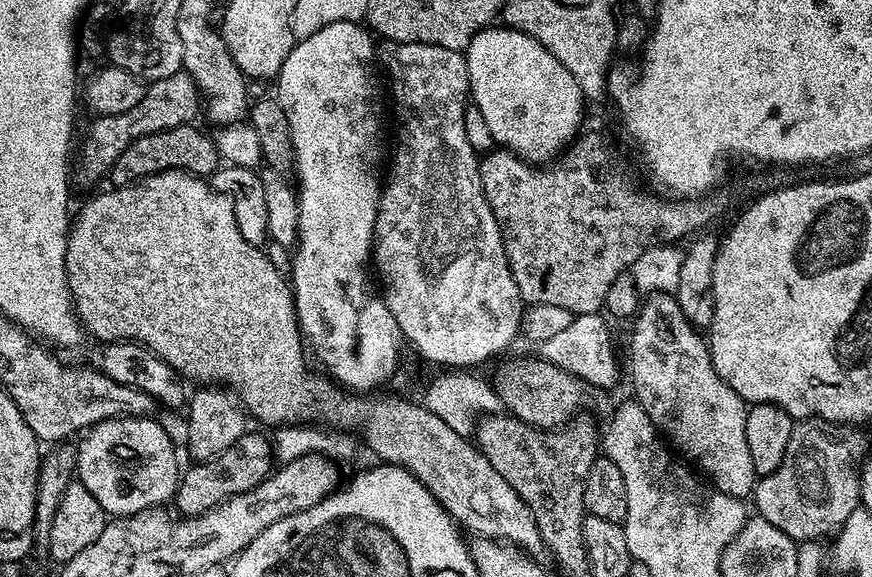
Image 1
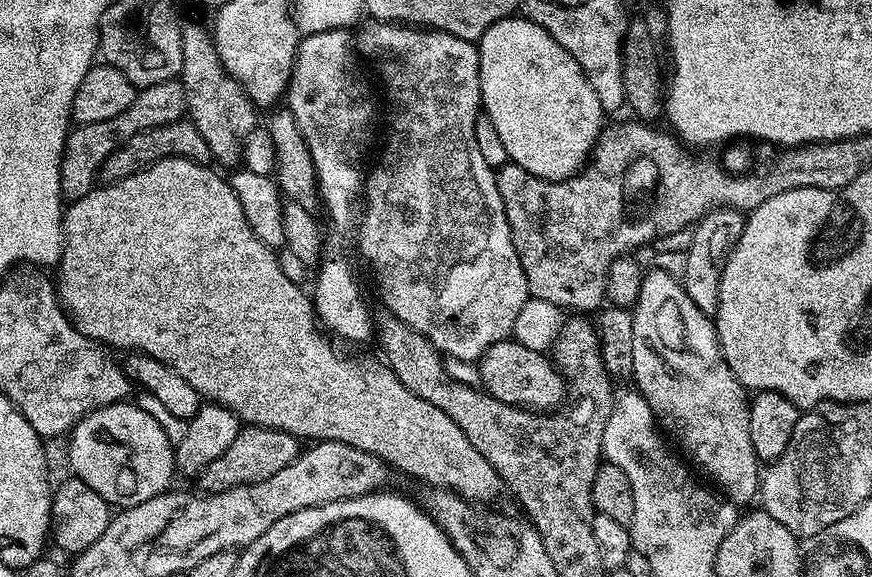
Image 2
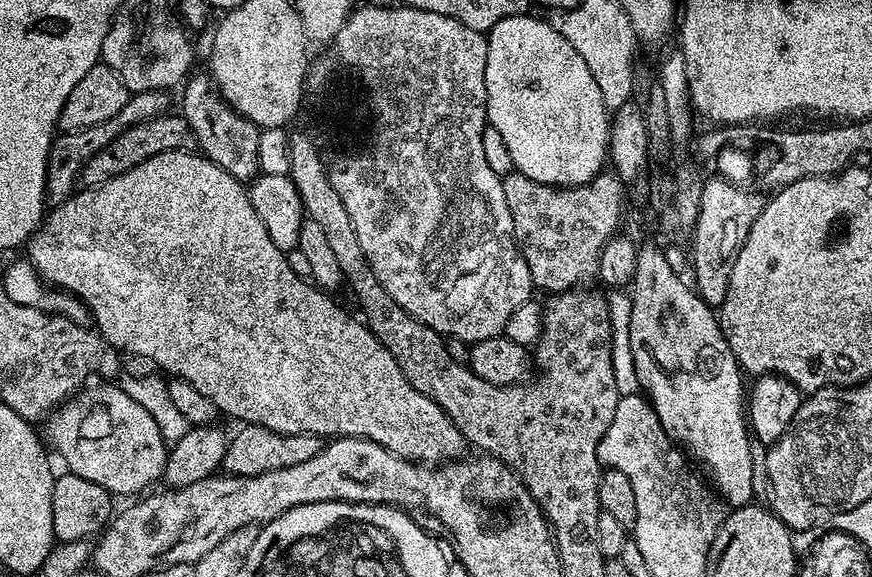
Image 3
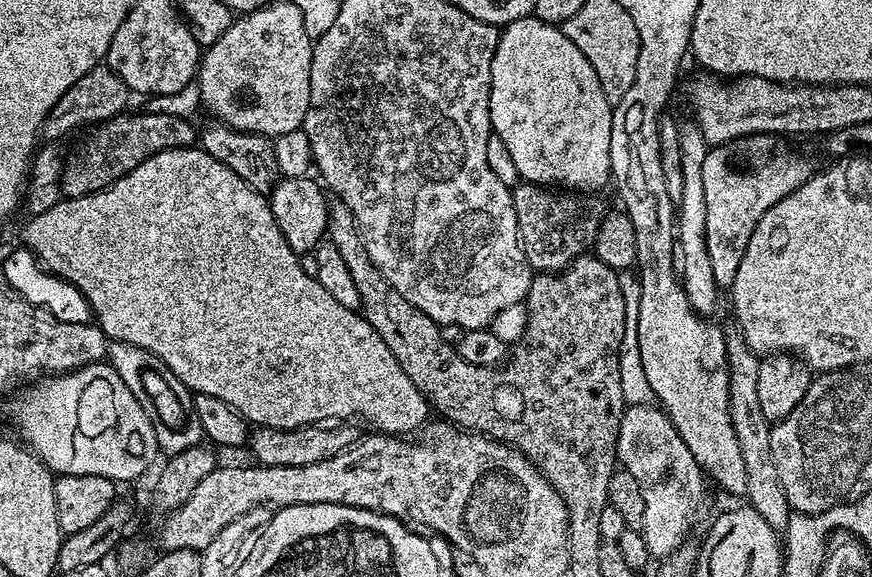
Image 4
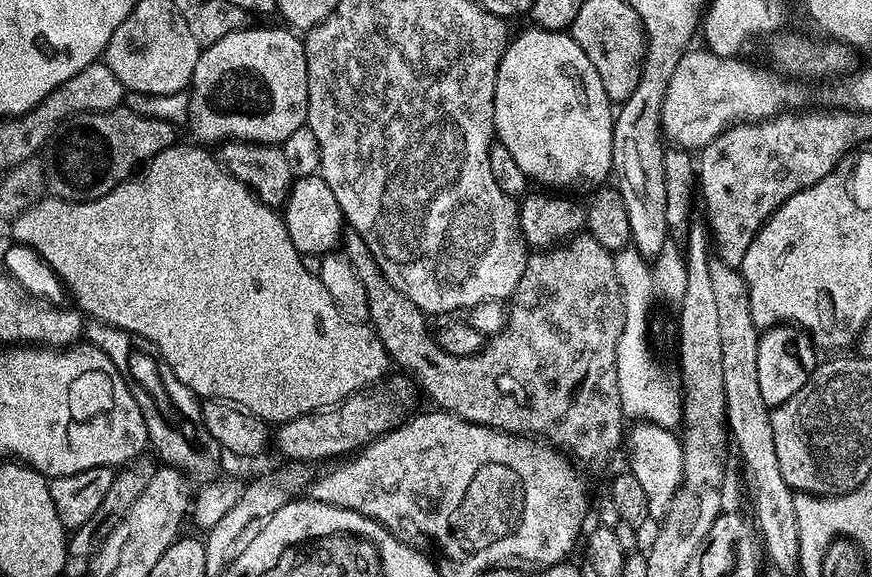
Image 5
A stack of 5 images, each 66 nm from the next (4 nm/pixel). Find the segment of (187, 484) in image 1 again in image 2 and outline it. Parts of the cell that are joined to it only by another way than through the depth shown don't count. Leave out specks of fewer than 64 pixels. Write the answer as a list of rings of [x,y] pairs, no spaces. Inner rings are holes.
[[[255,426],[241,427],[238,438],[234,438],[234,442],[230,442],[230,446],[226,446],[226,450],[222,450],[222,454],[200,472],[199,491],[207,494],[230,490],[234,486],[266,482],[266,478],[274,478],[278,470],[286,470],[290,462],[300,457],[301,451],[301,441],[288,432]]]

